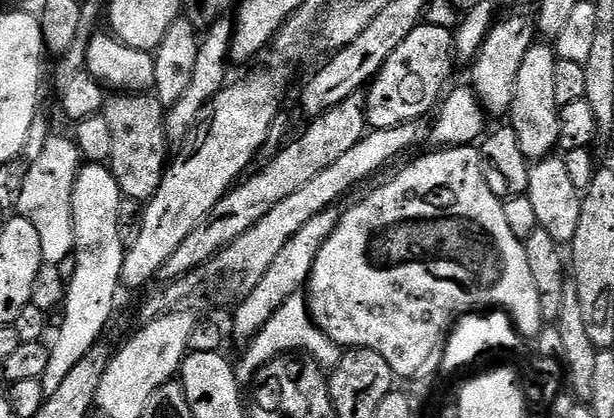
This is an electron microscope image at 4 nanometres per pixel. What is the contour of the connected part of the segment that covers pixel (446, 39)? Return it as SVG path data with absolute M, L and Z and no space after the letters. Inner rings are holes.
M421 23L413 31L409 31L409 35L405 35L405 39L398 44L397 51L393 51L393 55L385 59L385 65L366 86L368 126L371 129L397 127L410 121L418 122L419 117L425 116L427 112L430 114L440 104L448 88L454 48L452 30L445 27Z

